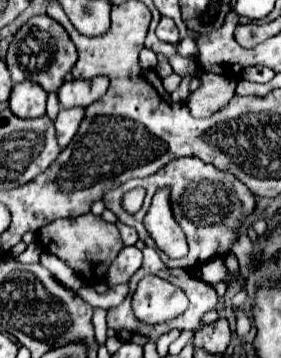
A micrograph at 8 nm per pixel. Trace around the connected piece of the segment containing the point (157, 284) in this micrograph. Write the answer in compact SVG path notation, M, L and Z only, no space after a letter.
M156 275L144 277L138 283L132 299L136 317L150 325L157 325L181 315L188 305L189 301L182 289L180 292L172 283Z

